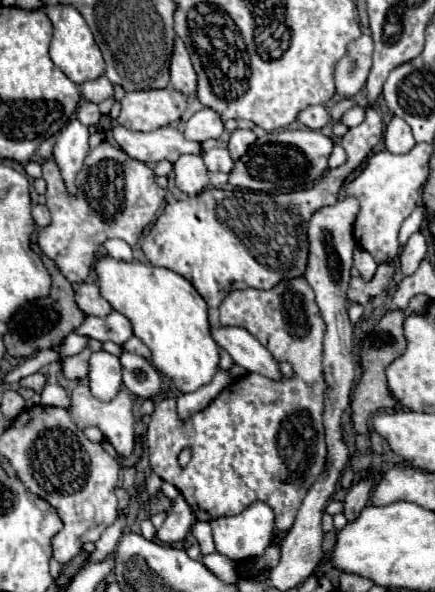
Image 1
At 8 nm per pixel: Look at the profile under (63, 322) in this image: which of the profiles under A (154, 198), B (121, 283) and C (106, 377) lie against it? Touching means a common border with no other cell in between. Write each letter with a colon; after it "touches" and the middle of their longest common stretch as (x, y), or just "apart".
A: touches (54, 262)
B: apart
C: apart

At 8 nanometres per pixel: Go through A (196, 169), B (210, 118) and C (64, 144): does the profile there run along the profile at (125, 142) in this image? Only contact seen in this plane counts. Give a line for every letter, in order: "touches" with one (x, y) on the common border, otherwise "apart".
A: touches (186, 153)
B: touches (187, 138)
C: apart

